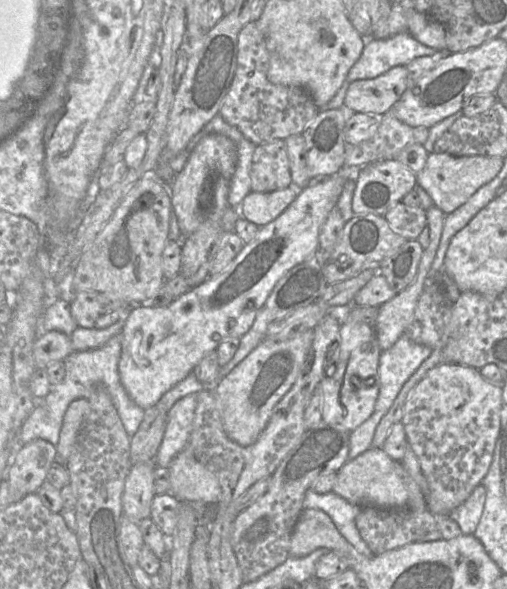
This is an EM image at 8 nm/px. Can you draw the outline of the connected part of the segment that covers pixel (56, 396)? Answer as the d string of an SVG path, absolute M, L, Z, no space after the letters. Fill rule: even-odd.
M121 334L111 337L103 346L91 350L76 351L64 360L65 377L57 385L51 386L50 391L42 400L37 400L32 412L24 421L19 437L21 445L35 439L43 439L54 447L58 445L59 435L65 412L69 404L77 399L87 399L96 386L102 385L109 393L117 413L129 437L138 430L144 419L145 410L139 407L123 387L118 372L118 362L121 355Z

